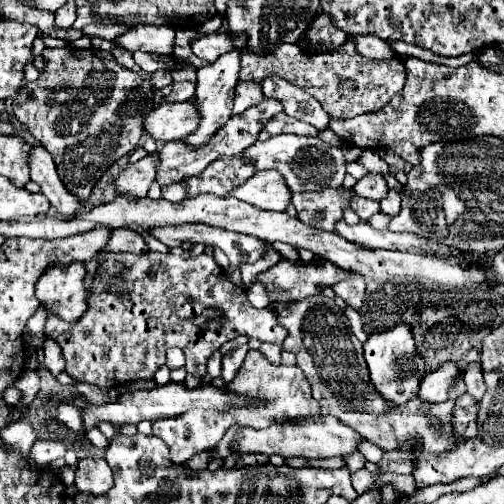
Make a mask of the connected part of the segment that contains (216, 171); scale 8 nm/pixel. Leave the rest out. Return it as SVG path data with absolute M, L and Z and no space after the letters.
M241 157L217 159L201 175L185 179L187 189L189 189L187 195L199 195L199 193L229 195L229 191L235 185L245 183L253 173L255 173L255 167L253 165L245 165L241 161Z

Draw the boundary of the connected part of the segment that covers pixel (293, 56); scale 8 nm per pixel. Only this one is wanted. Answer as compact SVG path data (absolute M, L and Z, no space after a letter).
M347 41L333 53L311 53L303 51L297 45L283 45L279 51L271 55L251 55L251 51L243 51L241 55L243 67L239 69L241 81L261 83L267 75L279 75L281 79L301 87L305 93L313 95L329 117L351 119L361 113L381 109L395 93L399 93L405 85L405 67L401 59L391 61L373 61L359 55L353 42Z

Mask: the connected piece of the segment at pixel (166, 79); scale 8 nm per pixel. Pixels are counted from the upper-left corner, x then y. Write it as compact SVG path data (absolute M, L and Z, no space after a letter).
M157 70L151 75L151 79L152 87L158 90L170 85L173 82L171 74L168 70Z

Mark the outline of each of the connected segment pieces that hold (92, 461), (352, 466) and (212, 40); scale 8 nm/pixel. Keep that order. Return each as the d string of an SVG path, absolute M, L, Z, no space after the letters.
M89 453L83 455L77 463L77 477L75 477L75 487L81 493L91 493L91 495L103 495L105 491L111 489L113 485L113 475L111 469L107 467L107 461L101 455Z
M355 451L355 455L347 455L347 457L343 457L343 461L345 461L345 465L349 467L351 473L363 469L363 465L365 465L365 457L363 457L359 451Z
M213 33L191 43L193 53L203 61L215 61L219 55L231 51L231 47L243 47L247 43L247 35L231 35L231 33Z

